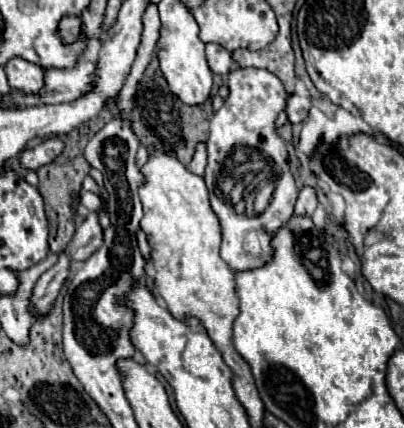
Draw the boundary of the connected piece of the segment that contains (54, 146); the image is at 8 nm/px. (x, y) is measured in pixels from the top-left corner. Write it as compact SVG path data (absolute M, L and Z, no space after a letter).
M47 138L39 146L21 152L21 166L25 170L37 170L53 162L61 150L63 150L63 142L59 138Z

